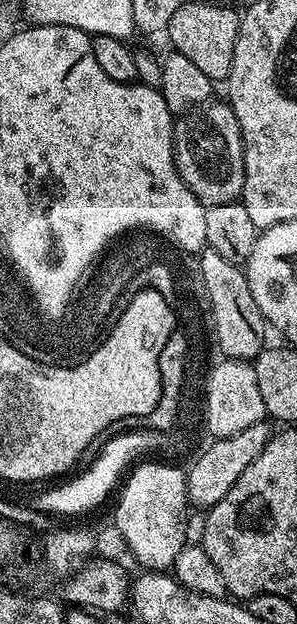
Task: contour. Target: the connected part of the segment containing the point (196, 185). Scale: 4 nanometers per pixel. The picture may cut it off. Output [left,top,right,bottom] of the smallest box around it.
[175,102,245,208]

